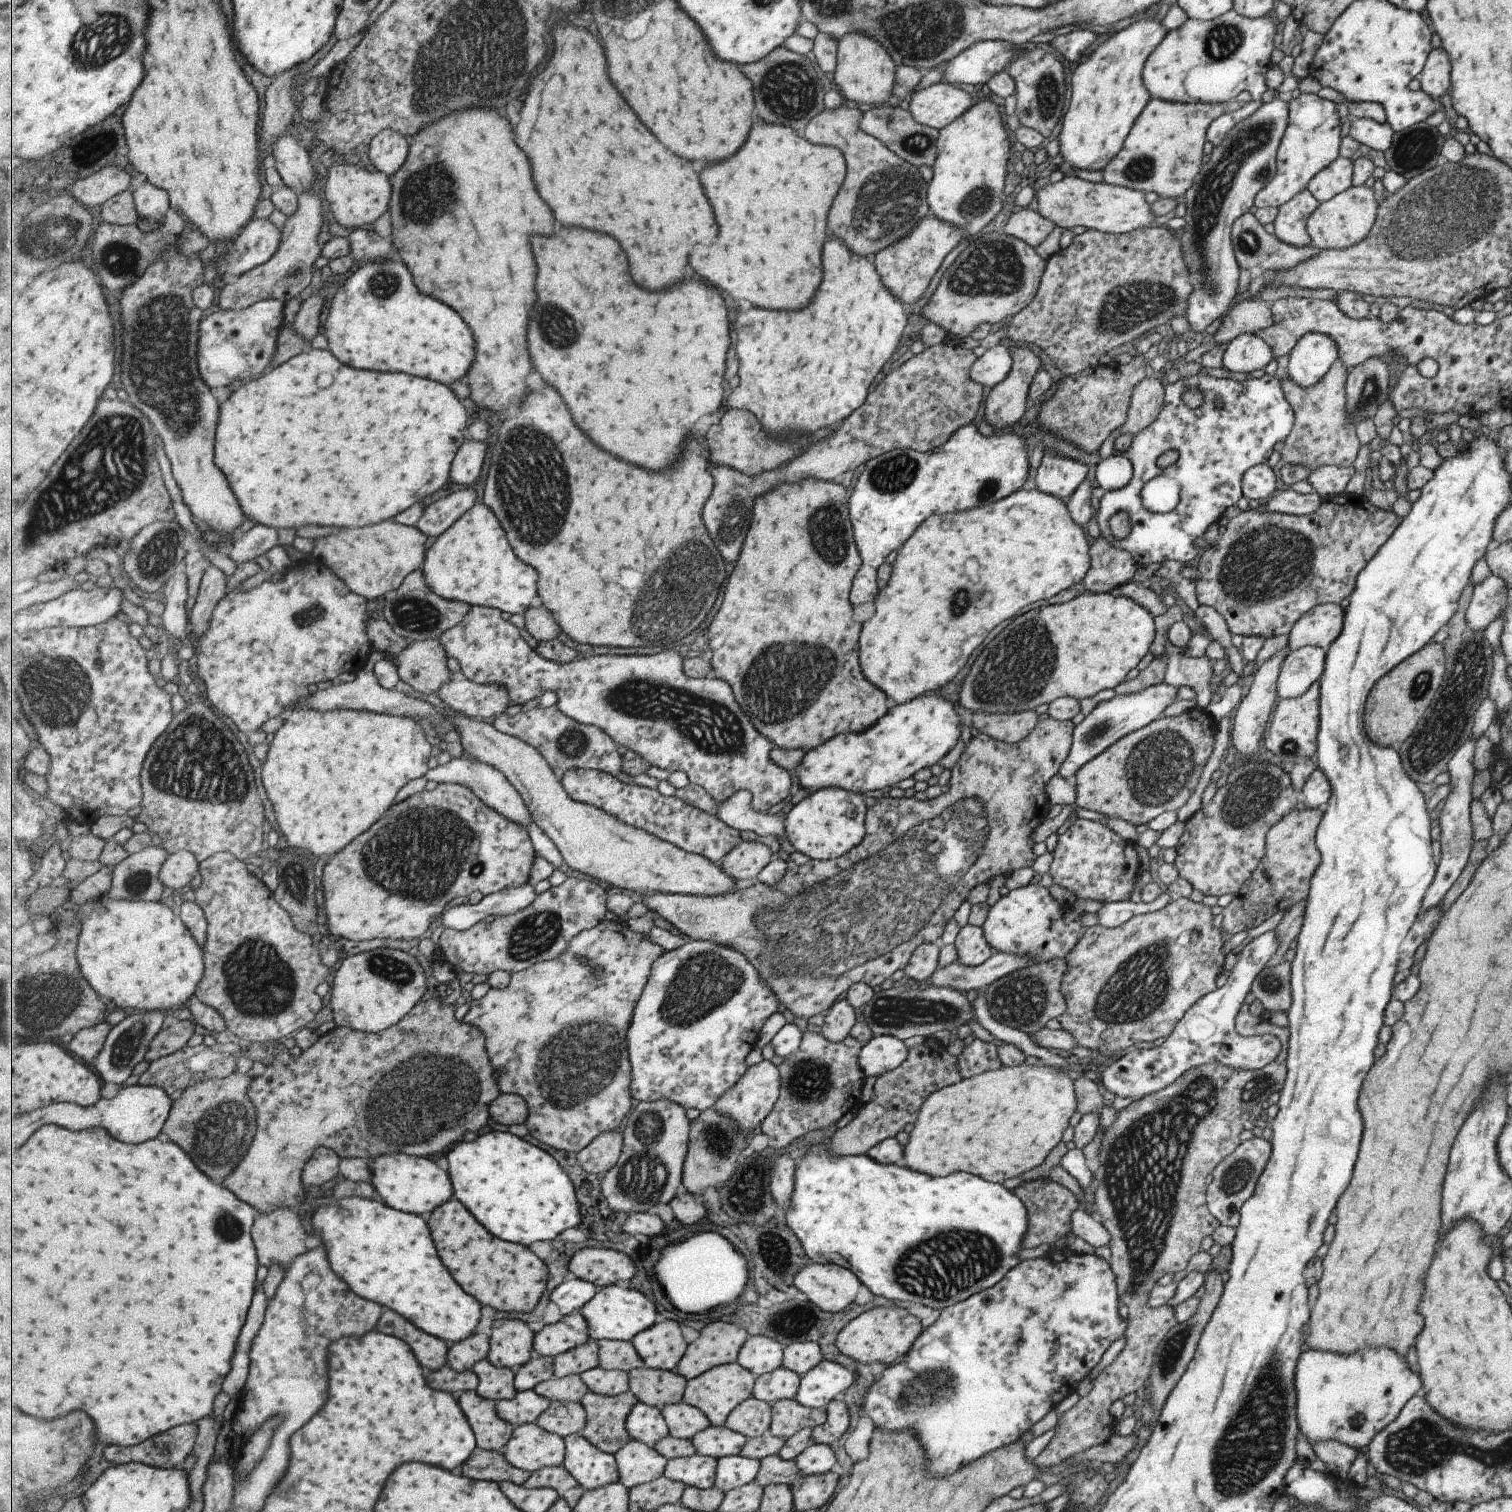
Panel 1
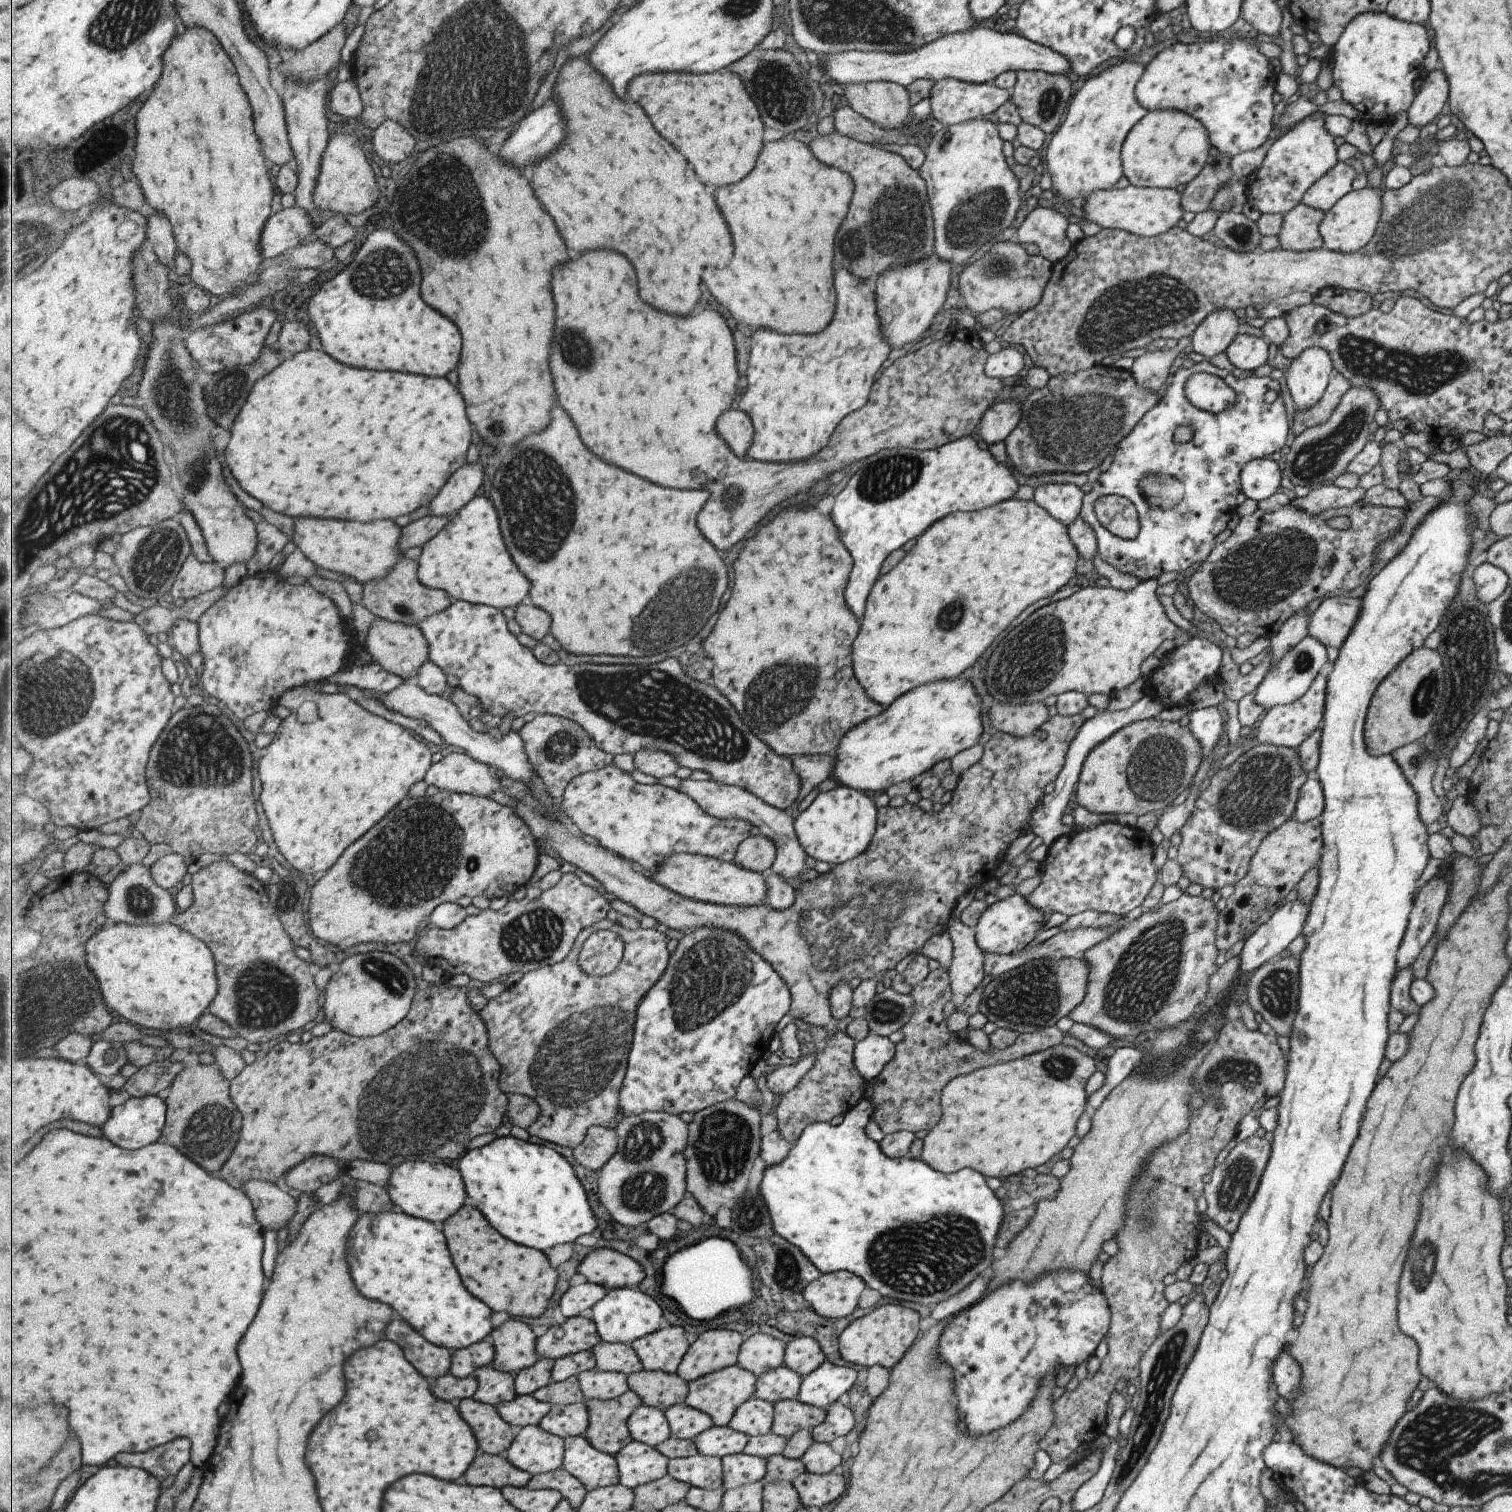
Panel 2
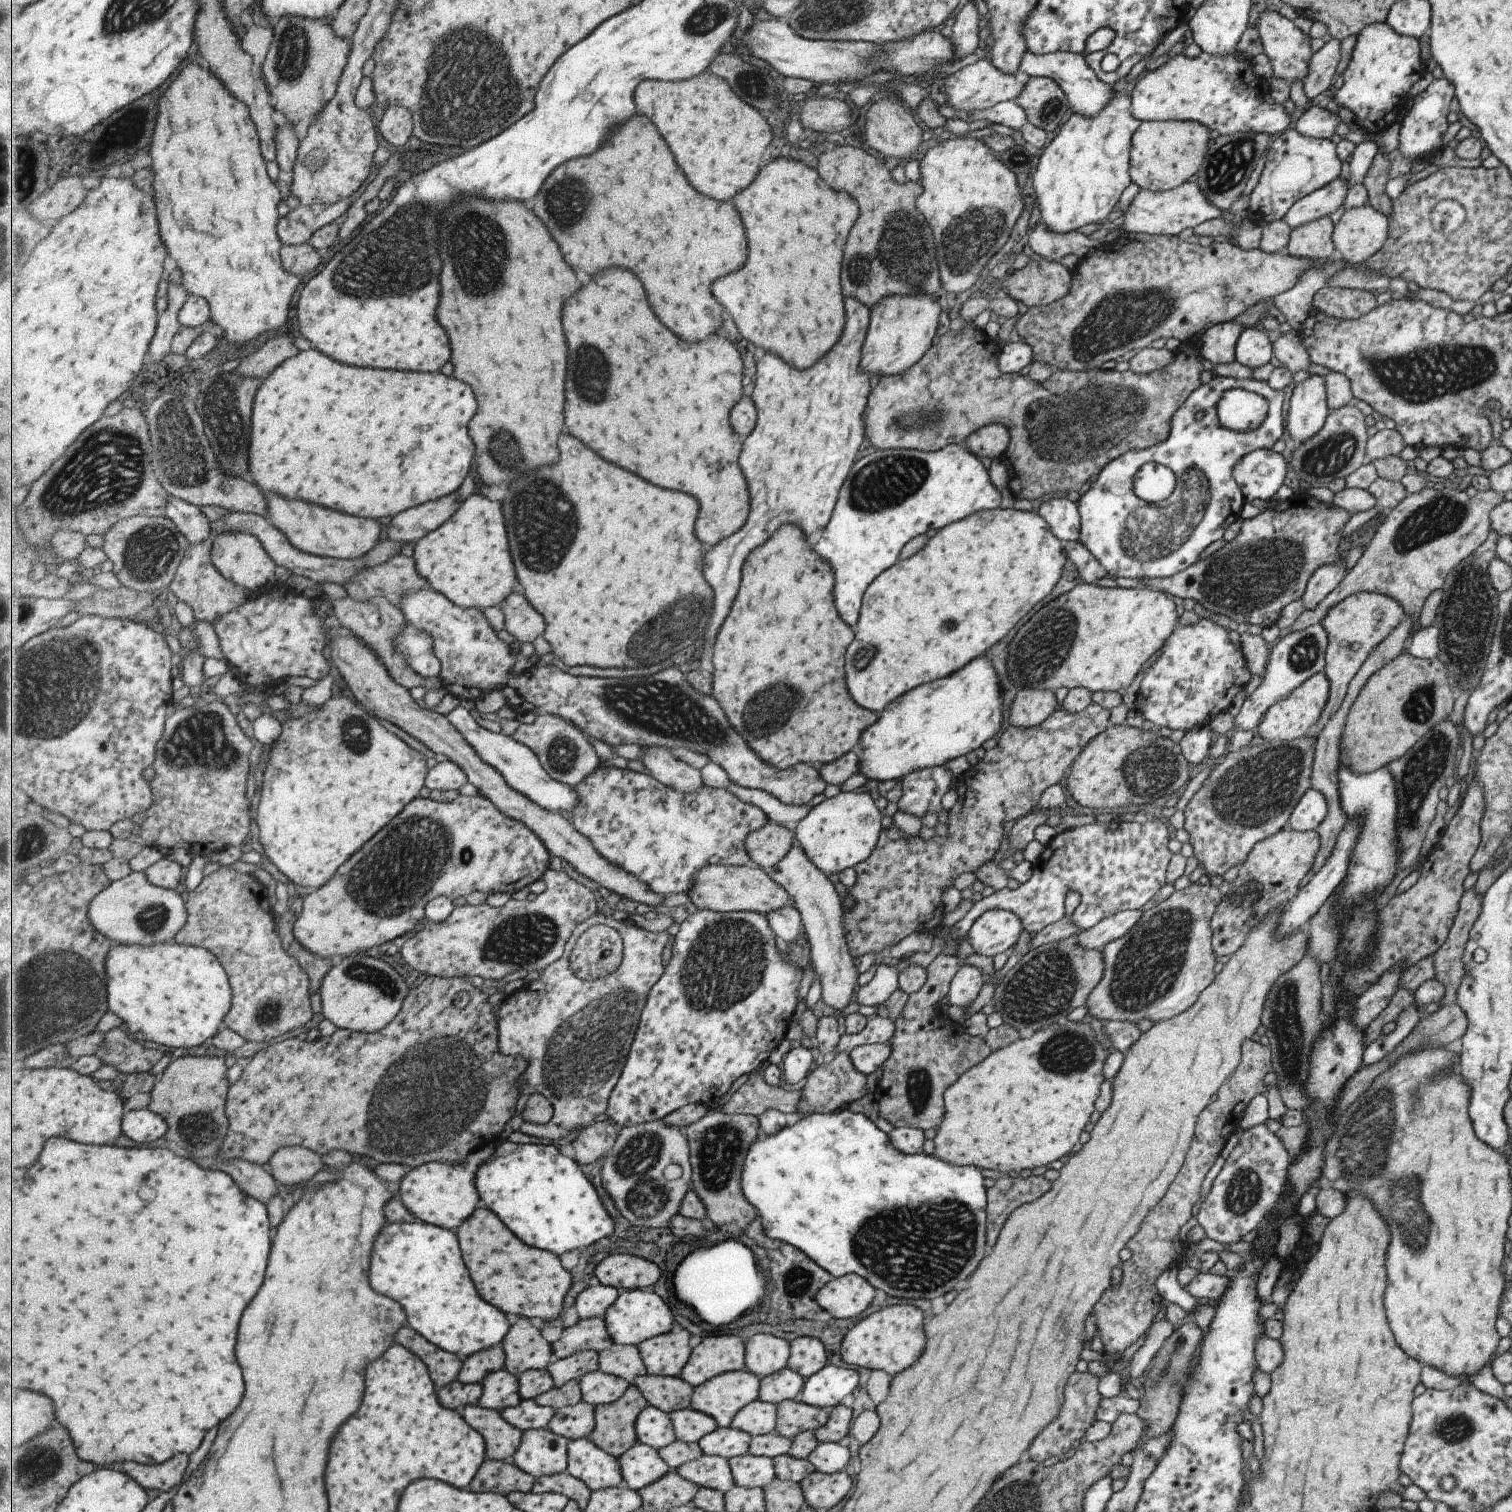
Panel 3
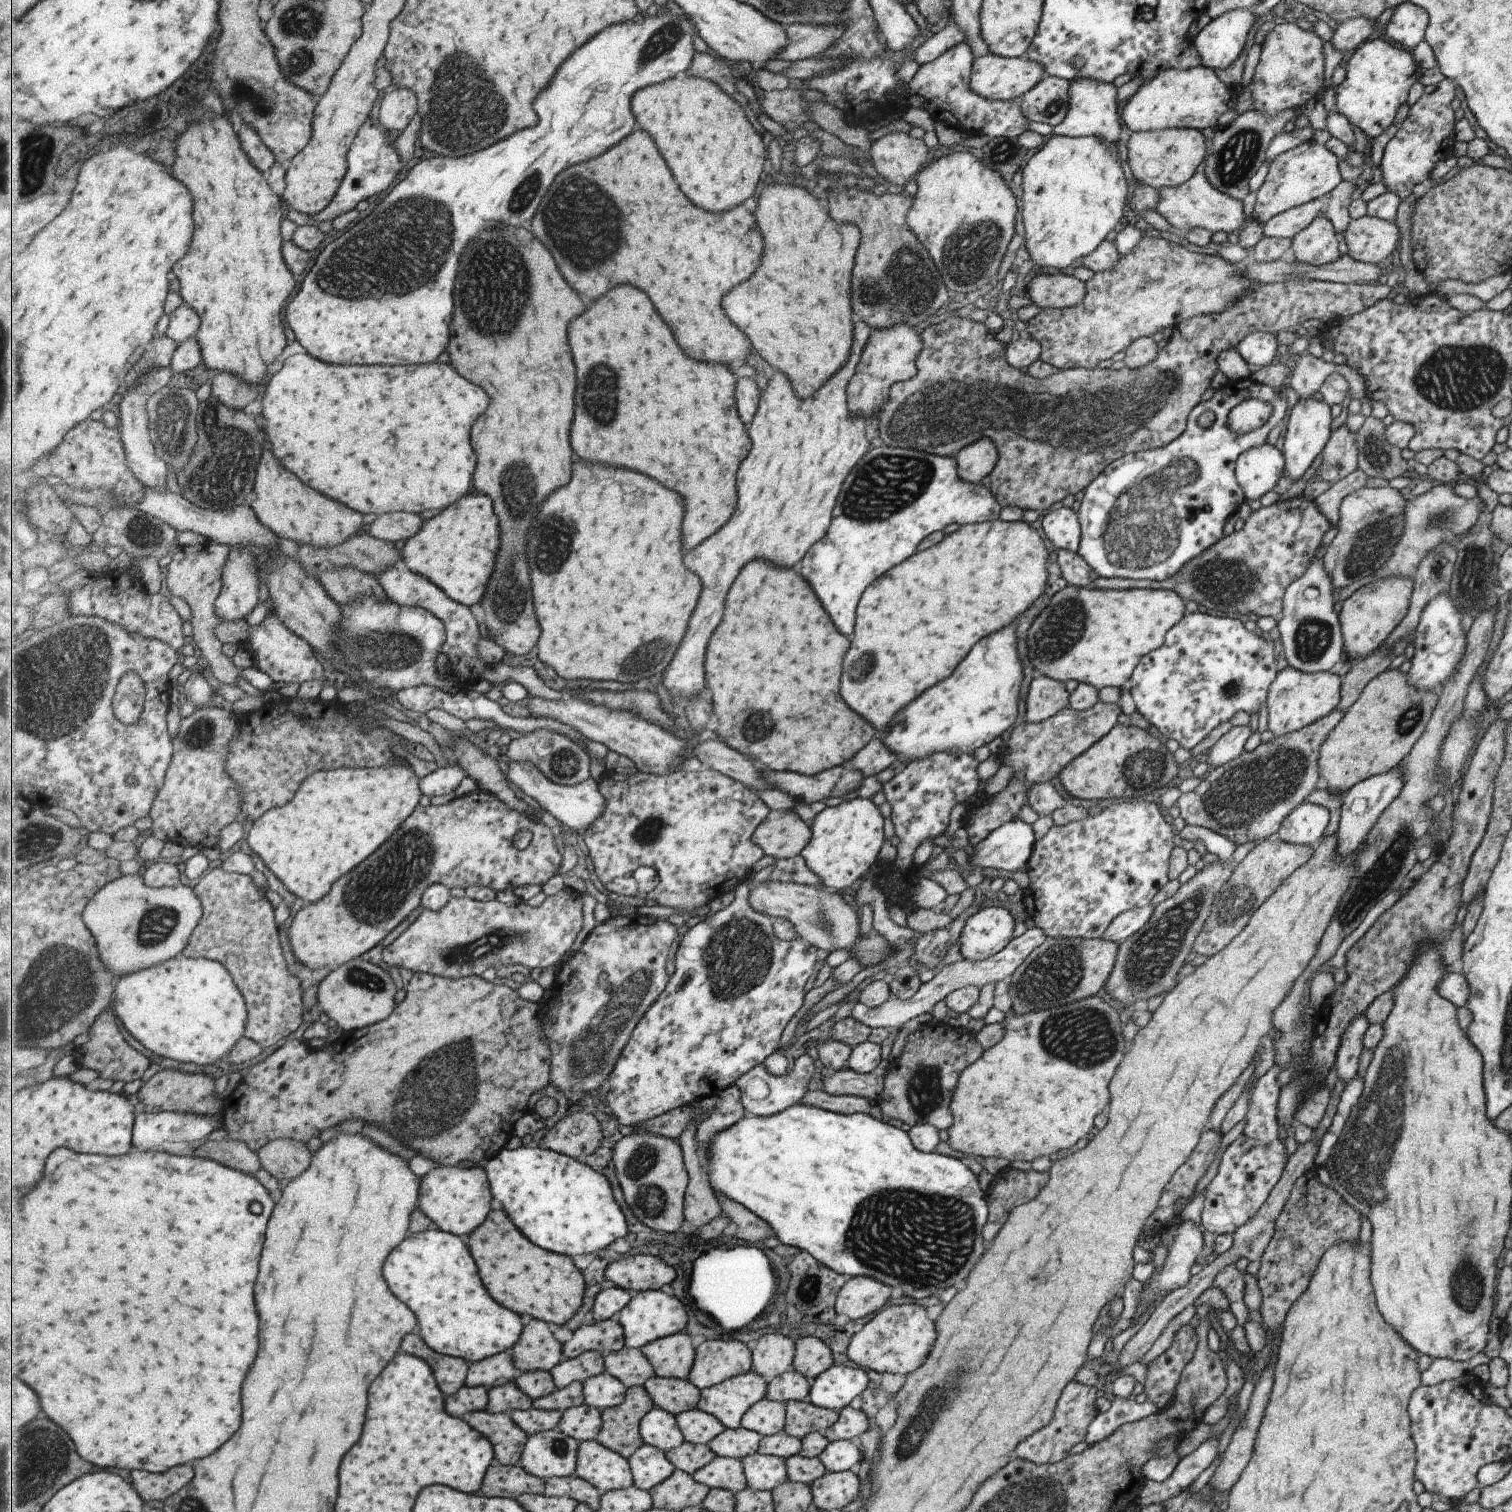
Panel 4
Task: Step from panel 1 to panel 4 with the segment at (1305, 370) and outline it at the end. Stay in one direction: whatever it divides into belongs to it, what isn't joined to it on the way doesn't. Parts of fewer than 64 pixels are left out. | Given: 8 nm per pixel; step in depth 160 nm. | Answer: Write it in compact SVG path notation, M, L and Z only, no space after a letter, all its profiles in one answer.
M1309 397L1308 399L1296 399L1295 404L1289 412L1289 418L1283 434L1284 474L1288 479L1288 474L1292 482L1297 480L1313 462L1313 458L1321 452L1321 449L1327 442L1331 428L1329 422L1332 418L1329 416L1329 406L1319 397Z

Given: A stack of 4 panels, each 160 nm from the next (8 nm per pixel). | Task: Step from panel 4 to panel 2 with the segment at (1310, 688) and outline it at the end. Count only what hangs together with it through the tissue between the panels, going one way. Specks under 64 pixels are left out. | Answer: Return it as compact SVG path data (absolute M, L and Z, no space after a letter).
M1322 671L1313 679L1301 698L1289 704L1275 705L1268 708L1263 718L1259 720L1257 734L1255 734L1257 740L1264 745L1296 749L1315 729L1319 728L1319 724L1322 722L1325 685L1325 672Z

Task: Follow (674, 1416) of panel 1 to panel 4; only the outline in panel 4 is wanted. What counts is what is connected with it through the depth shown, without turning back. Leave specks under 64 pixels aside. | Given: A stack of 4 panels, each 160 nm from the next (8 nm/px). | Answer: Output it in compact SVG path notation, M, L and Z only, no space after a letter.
M699 1408L682 1412L676 1417L685 1440L690 1443L708 1444L727 1429L717 1416Z

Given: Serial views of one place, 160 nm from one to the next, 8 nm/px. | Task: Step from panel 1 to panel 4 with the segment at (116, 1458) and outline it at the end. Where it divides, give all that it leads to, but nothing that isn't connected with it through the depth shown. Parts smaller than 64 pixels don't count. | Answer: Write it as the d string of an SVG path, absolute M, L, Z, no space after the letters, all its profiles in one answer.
M183 1464L165 1474L135 1470L130 1476L145 1502L148 1500L163 1500L165 1502L171 1494L179 1492L193 1480L193 1466Z

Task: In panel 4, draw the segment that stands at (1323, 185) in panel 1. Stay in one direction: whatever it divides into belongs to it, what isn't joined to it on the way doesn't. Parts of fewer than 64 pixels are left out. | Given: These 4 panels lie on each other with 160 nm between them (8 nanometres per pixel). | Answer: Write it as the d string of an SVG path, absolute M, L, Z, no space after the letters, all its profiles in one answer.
M1317 197L1299 206L1284 210L1262 224L1262 237L1291 239L1303 230L1317 215L1322 214L1324 198Z

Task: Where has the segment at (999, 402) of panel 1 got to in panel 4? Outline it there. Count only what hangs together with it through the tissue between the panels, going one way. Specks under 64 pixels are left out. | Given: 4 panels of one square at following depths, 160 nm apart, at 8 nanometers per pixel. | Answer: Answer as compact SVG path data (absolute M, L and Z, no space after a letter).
M981 437L962 446L954 456L957 474L961 480L979 483L981 478L989 475L997 466L996 446L987 437Z

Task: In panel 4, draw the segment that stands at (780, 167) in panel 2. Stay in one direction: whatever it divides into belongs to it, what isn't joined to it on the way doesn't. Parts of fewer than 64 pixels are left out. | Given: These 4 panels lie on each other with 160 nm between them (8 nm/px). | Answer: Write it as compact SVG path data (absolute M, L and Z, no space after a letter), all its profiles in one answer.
M769 184L755 212L765 236L765 256L761 268L749 282L739 284L725 296L725 312L751 338L753 346L771 366L793 376L797 392L809 396L827 380L847 358L851 346L851 308L849 308L849 274L859 244L859 229L851 223L835 224L827 216L826 206L804 187L793 184Z

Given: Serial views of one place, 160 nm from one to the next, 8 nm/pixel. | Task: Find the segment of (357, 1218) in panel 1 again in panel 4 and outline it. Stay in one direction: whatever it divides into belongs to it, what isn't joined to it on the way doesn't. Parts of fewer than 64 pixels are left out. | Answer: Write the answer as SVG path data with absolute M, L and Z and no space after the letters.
M425 1230L409 1236L387 1260L385 1280L399 1300L405 1300L413 1312L417 1312L421 1324L421 1336L437 1352L464 1358L469 1363L485 1360L503 1351L511 1351L524 1331L523 1318L501 1304L497 1304L483 1286L479 1268L471 1256L469 1246L463 1238L443 1230Z

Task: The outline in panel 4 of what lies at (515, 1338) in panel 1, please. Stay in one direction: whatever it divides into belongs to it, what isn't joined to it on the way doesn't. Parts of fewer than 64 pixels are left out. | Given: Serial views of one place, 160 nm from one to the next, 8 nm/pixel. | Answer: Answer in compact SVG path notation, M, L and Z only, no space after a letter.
M533 1317L524 1326L524 1331L511 1352L519 1373L550 1371L563 1361L564 1344L553 1336L547 1321Z

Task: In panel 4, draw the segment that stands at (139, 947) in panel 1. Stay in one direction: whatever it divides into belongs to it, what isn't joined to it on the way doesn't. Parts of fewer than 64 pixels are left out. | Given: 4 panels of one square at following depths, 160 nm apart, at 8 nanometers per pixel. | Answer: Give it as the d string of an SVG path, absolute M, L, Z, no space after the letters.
M180 954L176 958L167 960L165 963L160 963L155 967L128 973L127 975L115 979L116 988L112 1010L122 1021L124 1028L129 1032L129 1034L157 1055L178 1062L194 1063L199 1066L213 1065L221 1059L227 1059L231 1050L235 1047L235 1044L237 1044L237 1042L245 1035L245 1030L248 1024L247 1002L244 1000L244 994L240 992L240 988L233 979L232 974L229 973L229 970L217 960L208 959L207 957L187 958L187 956Z

